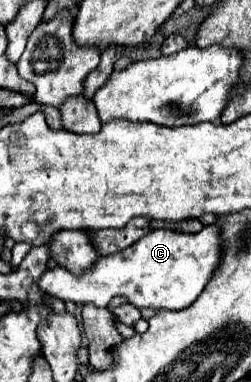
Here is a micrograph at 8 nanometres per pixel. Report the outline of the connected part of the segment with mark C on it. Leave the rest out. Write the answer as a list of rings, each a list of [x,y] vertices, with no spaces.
[[[205,226],[197,234],[153,230],[121,252],[99,256],[97,262],[81,274],[73,274],[61,266],[55,266],[39,278],[37,286],[45,294],[64,302],[91,302],[99,308],[105,308],[111,298],[123,296],[137,308],[183,310],[195,302],[219,266],[219,248],[221,242],[215,226]]]

